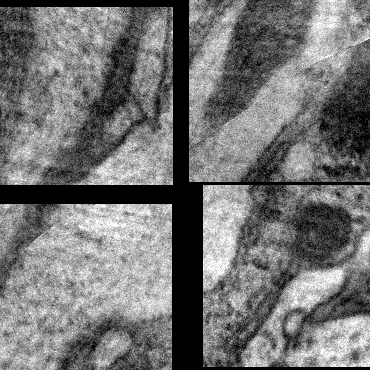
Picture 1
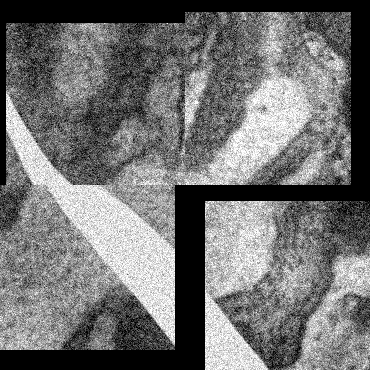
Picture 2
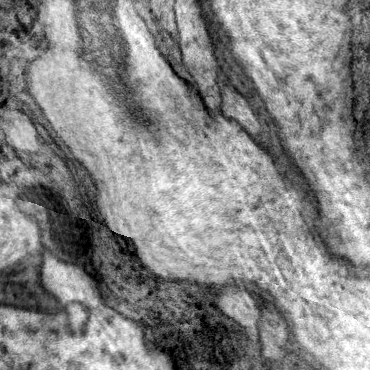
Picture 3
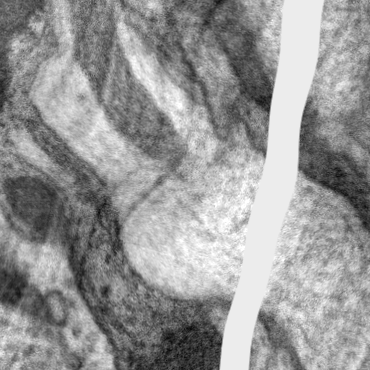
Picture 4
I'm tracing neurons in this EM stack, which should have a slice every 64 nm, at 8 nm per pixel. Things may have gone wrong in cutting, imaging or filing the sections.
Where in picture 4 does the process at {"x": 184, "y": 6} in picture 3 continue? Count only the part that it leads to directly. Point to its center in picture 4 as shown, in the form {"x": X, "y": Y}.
{"x": 211, "y": 63}

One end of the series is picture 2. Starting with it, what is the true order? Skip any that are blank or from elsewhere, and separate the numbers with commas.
2, 4, 1, 3

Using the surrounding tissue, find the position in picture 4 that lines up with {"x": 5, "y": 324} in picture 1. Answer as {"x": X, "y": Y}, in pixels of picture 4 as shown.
{"x": 352, "y": 299}

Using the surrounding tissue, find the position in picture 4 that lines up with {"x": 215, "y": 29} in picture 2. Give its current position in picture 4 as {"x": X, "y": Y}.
{"x": 113, "y": 5}

